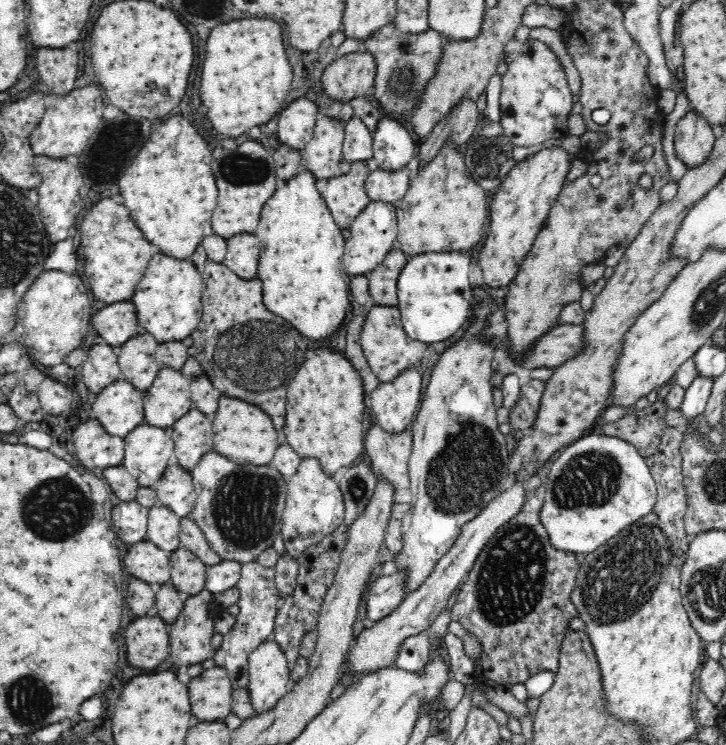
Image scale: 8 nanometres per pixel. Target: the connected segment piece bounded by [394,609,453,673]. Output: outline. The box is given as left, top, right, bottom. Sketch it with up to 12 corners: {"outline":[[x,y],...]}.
{"outline":[[444,609],[430,627],[400,644],[394,665],[421,673],[452,622]]}

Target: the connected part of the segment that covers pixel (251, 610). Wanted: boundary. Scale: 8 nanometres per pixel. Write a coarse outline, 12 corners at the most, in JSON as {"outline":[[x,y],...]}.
{"outline":[[241,566],[239,613],[212,656],[247,688],[252,650],[271,640],[281,602],[274,568]]}

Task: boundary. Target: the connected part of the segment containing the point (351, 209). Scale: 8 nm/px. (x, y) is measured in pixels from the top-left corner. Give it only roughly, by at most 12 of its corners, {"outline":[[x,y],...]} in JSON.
{"outline":[[367,162],[327,180],[321,195],[341,229],[371,201]]}

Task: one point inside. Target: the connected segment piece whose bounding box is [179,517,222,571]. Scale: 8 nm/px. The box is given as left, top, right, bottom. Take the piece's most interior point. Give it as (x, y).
(191, 537)

